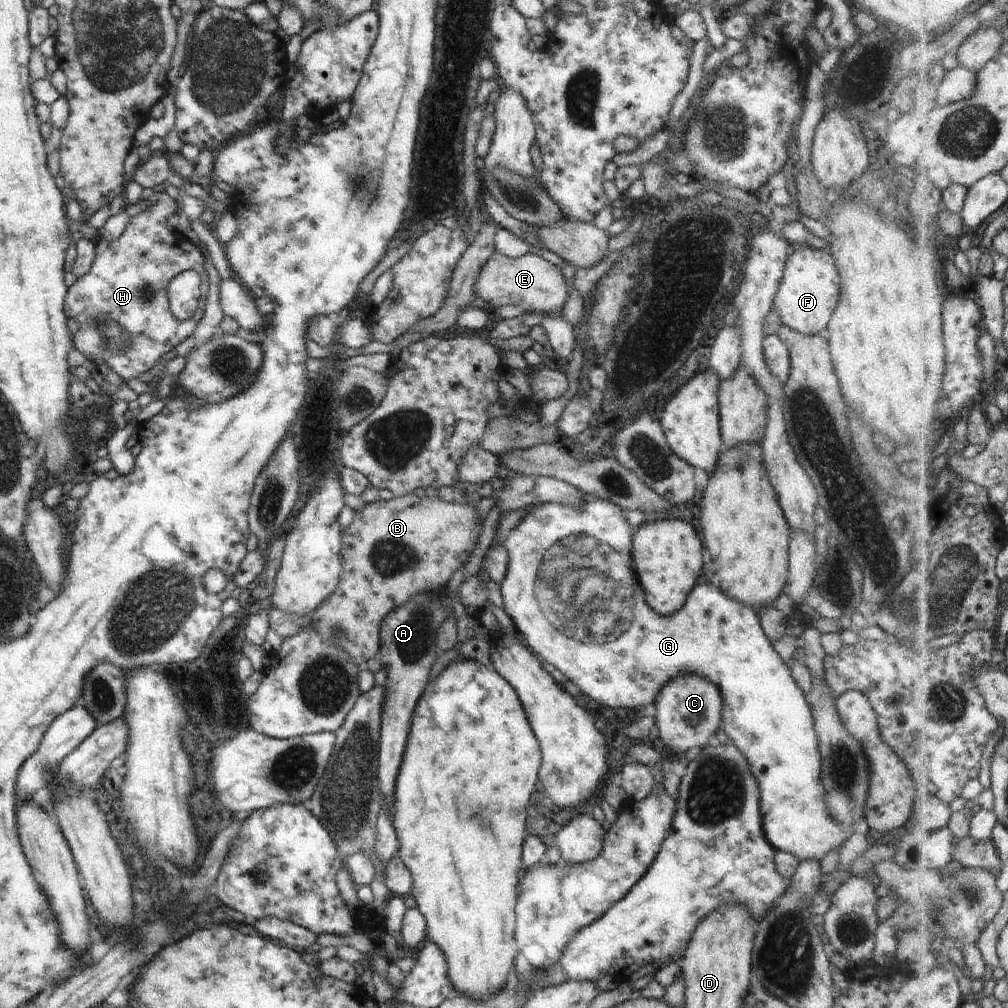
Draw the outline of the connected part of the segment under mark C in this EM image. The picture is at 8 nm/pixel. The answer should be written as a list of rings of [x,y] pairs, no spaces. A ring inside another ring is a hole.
[[[686,673],[663,684],[651,711],[662,742],[681,756],[690,756],[690,749],[705,747],[709,744],[708,738],[716,734],[721,726],[722,705],[722,695],[714,683],[703,676]]]

